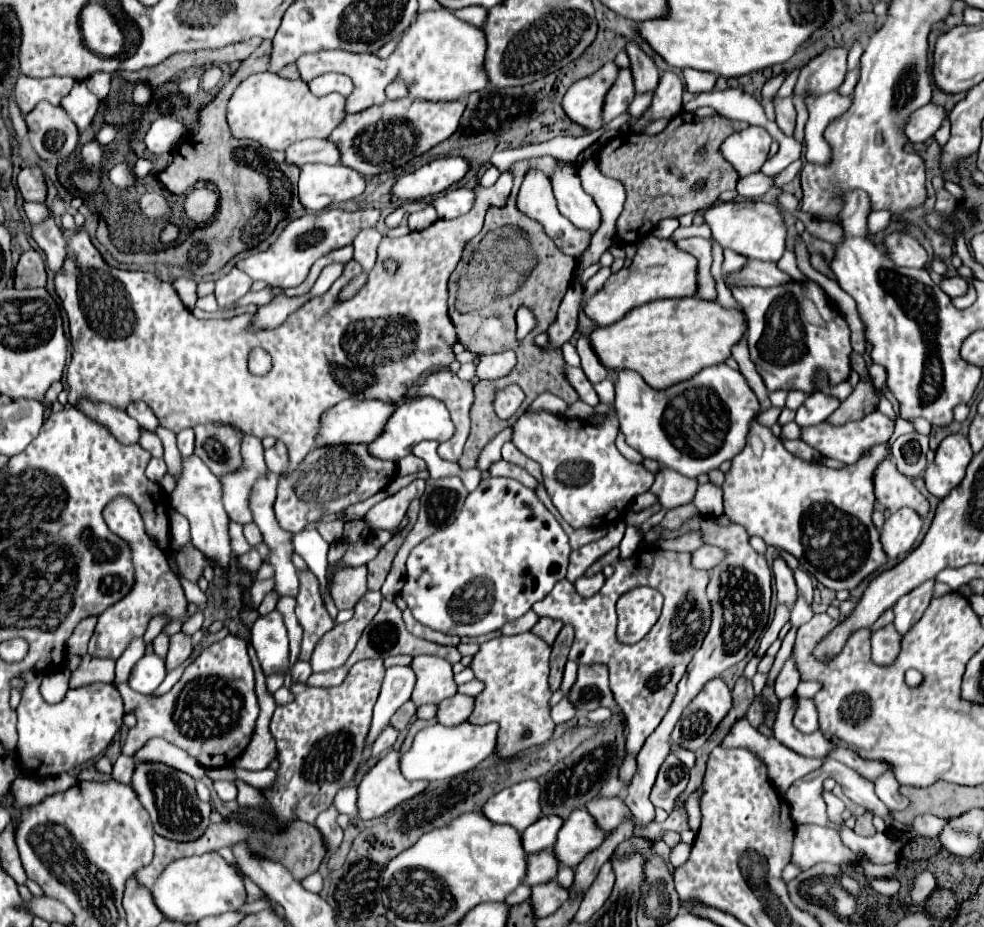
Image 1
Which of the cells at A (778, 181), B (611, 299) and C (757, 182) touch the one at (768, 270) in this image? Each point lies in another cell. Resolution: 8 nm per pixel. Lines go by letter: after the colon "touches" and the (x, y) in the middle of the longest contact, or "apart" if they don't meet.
A: apart
B: apart
C: apart

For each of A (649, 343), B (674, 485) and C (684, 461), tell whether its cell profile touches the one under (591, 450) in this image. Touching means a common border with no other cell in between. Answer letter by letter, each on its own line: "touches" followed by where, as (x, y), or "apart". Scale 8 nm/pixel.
A: apart
B: touches (652, 482)
C: touches (617, 420)

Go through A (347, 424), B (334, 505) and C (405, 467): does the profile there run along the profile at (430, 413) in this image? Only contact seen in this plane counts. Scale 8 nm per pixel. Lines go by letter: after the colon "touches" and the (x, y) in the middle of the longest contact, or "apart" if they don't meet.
A: touches (386, 424)
B: touches (379, 458)
C: touches (403, 458)

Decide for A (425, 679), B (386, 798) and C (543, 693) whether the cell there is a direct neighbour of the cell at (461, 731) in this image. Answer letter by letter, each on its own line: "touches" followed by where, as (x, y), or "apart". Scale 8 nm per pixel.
A: apart
B: touches (405, 776)
C: touches (496, 732)

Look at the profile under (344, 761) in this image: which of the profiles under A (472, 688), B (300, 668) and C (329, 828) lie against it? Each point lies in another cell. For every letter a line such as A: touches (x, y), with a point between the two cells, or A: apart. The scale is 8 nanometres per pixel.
A: apart
B: touches (298, 681)
C: touches (322, 811)

